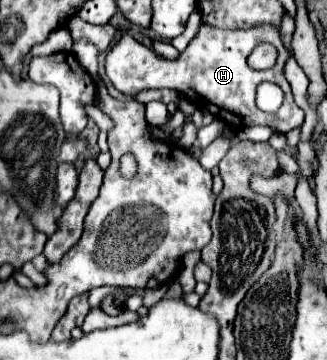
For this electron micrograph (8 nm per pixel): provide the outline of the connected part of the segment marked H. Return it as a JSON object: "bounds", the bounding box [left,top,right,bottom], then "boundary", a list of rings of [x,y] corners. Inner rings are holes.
{"bounds":[106,25,304,133],"boundary":[[[202,25],[198,35],[190,41],[186,51],[176,61],[168,61],[156,55],[152,49],[132,39],[128,33],[124,33],[122,39],[110,49],[106,57],[106,75],[120,93],[130,97],[138,95],[144,89],[174,89],[182,93],[190,103],[194,103],[194,99],[200,99],[202,103],[210,103],[212,107],[220,109],[212,113],[224,121],[226,121],[226,113],[230,113],[238,117],[240,127],[268,125],[278,129],[280,133],[288,133],[294,127],[302,125],[304,111],[294,103],[290,85],[282,73],[286,59],[288,59],[288,51],[284,49],[280,41],[280,33],[274,27],[264,25],[264,27],[232,31],[232,29],[216,29],[216,27]],[[260,43],[272,43],[278,49],[276,65],[264,71],[256,71],[246,63],[250,51]],[[264,81],[276,83],[284,91],[284,103],[276,113],[264,113],[256,107],[256,87]]]}

